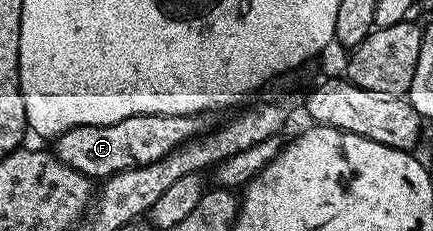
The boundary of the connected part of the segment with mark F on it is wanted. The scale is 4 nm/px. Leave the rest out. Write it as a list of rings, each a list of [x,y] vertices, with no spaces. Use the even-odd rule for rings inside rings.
[[[145,114],[133,118],[121,118],[121,122],[105,126],[77,126],[54,137],[53,151],[57,159],[65,162],[65,166],[73,166],[73,170],[92,178],[106,178],[118,172],[133,170],[137,166],[149,166],[165,158],[183,144],[188,144],[195,137],[204,135],[209,128],[207,119],[208,117],[203,114],[194,116]]]

